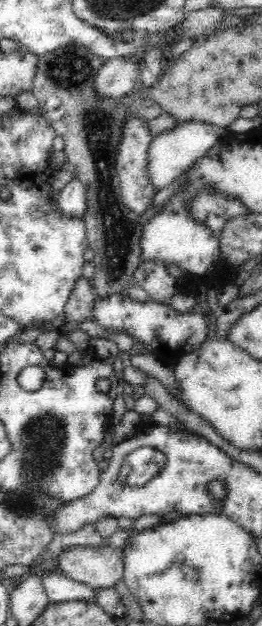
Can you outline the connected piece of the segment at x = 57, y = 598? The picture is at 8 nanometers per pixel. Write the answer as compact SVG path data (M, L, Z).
M59 568L44 573L40 578L50 602L65 602L76 599L94 602L95 590L93 588L73 581Z

